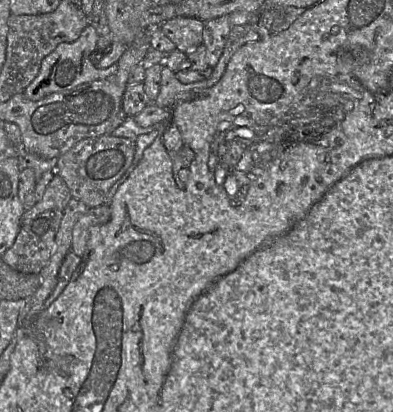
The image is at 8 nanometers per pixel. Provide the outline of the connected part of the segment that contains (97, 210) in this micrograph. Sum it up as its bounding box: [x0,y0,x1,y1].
[71,204,111,257]

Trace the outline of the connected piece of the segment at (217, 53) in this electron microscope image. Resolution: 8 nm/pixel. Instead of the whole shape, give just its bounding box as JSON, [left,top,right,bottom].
[203,15,232,68]

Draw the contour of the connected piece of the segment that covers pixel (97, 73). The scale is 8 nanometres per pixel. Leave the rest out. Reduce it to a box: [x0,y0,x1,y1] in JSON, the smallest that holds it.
[23,25,118,101]

